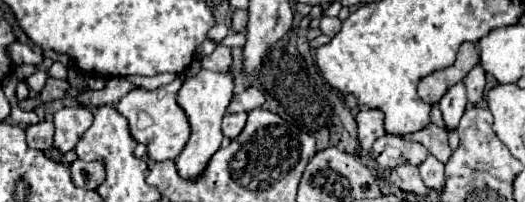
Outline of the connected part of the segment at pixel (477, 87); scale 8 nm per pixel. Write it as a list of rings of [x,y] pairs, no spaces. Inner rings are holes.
[[[477,64],[467,76],[465,76],[465,88],[467,88],[467,98],[469,98],[469,104],[473,106],[479,106],[485,98],[485,70]]]

